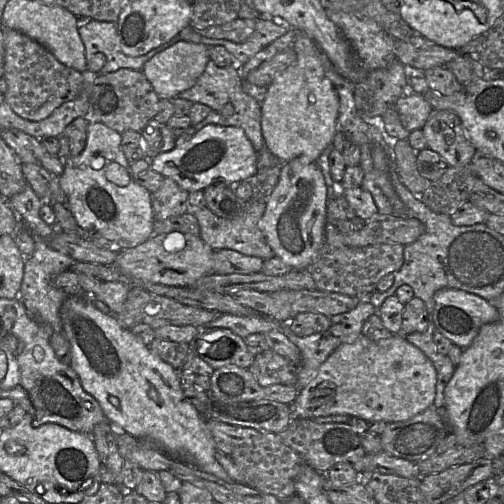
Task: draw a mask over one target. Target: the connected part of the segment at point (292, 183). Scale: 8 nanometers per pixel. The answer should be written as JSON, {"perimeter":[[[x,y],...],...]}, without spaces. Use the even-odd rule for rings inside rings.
{"perimeter":[[[284,163],[279,181],[269,196],[259,228],[266,243],[284,263],[296,269],[312,264],[326,243],[325,225],[329,187],[317,163]]]}

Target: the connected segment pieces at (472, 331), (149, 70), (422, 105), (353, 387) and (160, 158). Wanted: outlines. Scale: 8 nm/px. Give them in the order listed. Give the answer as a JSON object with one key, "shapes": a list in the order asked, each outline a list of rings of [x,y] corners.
{"shapes":[[[[444,288],[434,294],[434,310],[431,319],[434,327],[460,348],[469,347],[479,333],[480,328],[499,319],[499,310],[495,302],[490,302],[459,289]]],[[[178,41],[149,59],[144,64],[142,73],[149,80],[160,99],[172,100],[196,83],[210,61],[210,47],[200,43]]],[[[419,93],[401,96],[395,102],[395,107],[403,126],[410,132],[422,130],[433,111],[432,105],[423,94]]],[[[401,333],[380,341],[359,335],[355,341],[342,344],[327,358],[319,367],[316,377],[299,390],[291,408],[296,419],[349,414],[359,416],[369,423],[405,421],[434,406],[436,383],[437,371],[433,362]]],[[[208,124],[188,141],[149,160],[155,171],[173,179],[183,190],[192,192],[203,191],[216,182],[230,185],[255,176],[257,156],[257,151],[242,128]]]]}

